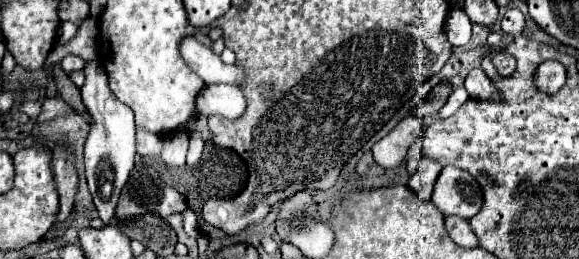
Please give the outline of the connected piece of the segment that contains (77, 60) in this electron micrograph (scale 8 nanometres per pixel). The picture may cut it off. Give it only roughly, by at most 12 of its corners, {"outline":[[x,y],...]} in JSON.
{"outline":[[66,56],[60,66],[66,74],[82,70],[86,60],[80,56]]}

